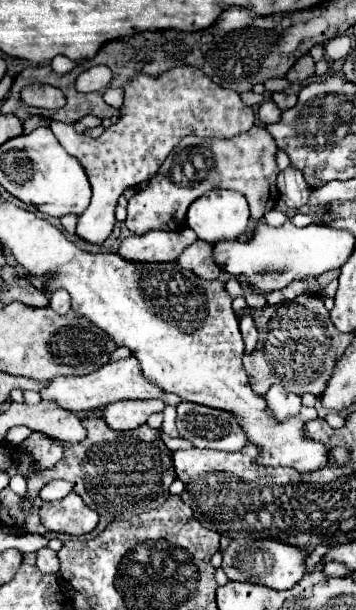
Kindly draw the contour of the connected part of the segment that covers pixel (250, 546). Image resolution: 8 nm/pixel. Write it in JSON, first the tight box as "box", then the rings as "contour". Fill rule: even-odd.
{"box":[221,538,309,590],"contour":[[[239,538],[231,540],[229,546],[221,552],[223,554],[223,572],[229,580],[237,582],[251,582],[251,584],[263,584],[275,590],[287,590],[293,584],[297,584],[305,576],[305,558],[309,552],[283,544],[271,538]]]}

